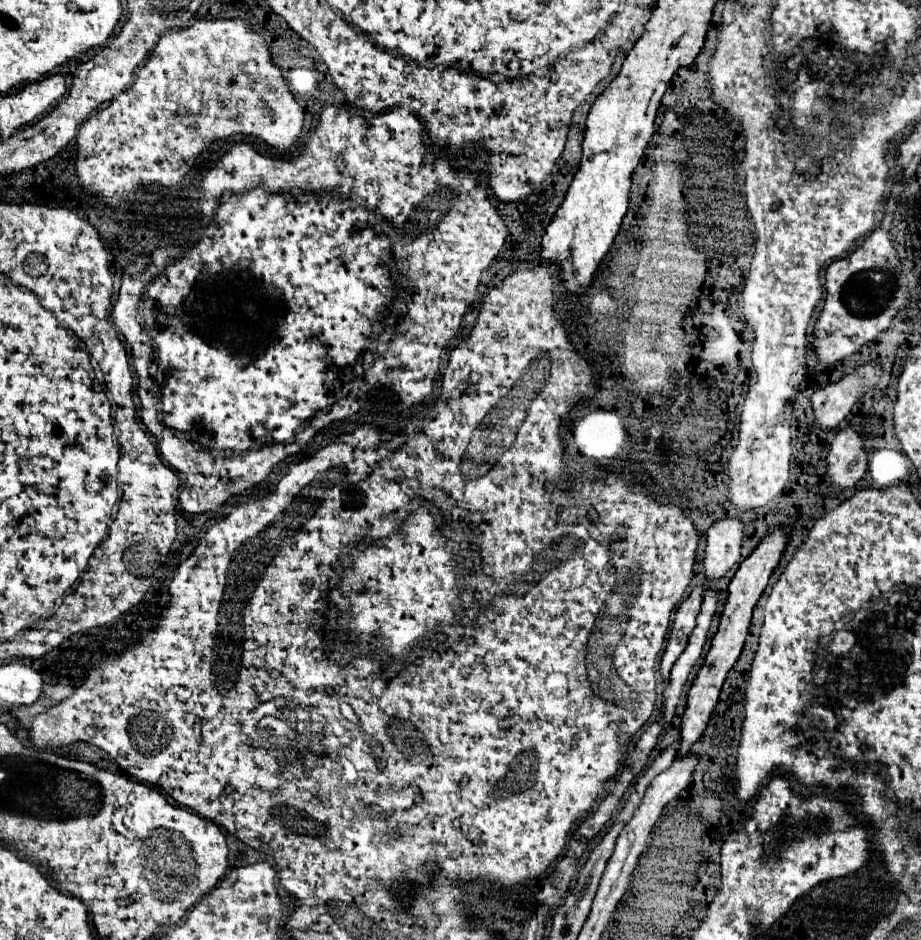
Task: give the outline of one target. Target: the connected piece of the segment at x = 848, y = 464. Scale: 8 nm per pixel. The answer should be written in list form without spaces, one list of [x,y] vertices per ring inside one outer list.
[[[841,430],[827,454],[827,480],[831,492],[853,488],[867,472],[867,454],[863,450],[863,438],[853,430]]]

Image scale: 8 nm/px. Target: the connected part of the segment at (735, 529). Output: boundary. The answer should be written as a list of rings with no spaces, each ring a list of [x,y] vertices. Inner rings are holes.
[[[721,518],[707,530],[707,548],[703,558],[705,592],[711,588],[711,582],[723,578],[741,560],[741,538],[743,524],[737,518]]]

